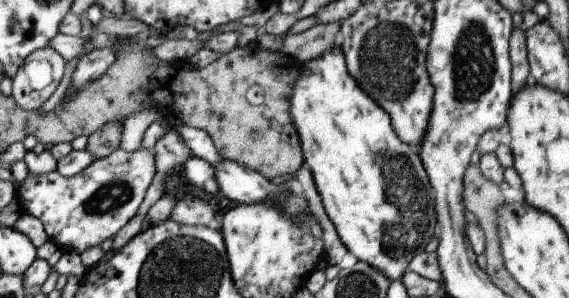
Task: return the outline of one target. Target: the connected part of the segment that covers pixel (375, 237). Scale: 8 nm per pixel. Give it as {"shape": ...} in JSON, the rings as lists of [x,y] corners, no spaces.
{"shape":[[[334,46],[331,51],[325,51],[321,57],[317,59],[311,59],[311,61],[303,61],[299,63],[298,77],[295,79],[295,85],[293,85],[293,91],[291,93],[291,107],[289,109],[291,114],[291,121],[297,129],[297,135],[301,142],[303,150],[304,161],[310,167],[317,191],[319,192],[325,213],[329,216],[329,219],[333,222],[339,239],[343,242],[343,245],[351,251],[358,261],[363,261],[375,267],[379,273],[383,273],[389,281],[393,282],[395,279],[399,279],[408,271],[408,265],[411,259],[413,259],[417,253],[425,251],[429,241],[434,237],[434,229],[437,224],[438,218],[436,217],[436,207],[434,200],[434,191],[431,187],[427,172],[422,164],[422,159],[419,155],[419,150],[416,145],[407,145],[399,139],[393,125],[391,123],[391,117],[389,113],[377,105],[361,87],[359,83],[349,75],[347,71],[347,65],[345,61],[345,55],[343,55],[343,49],[341,46]]]}

